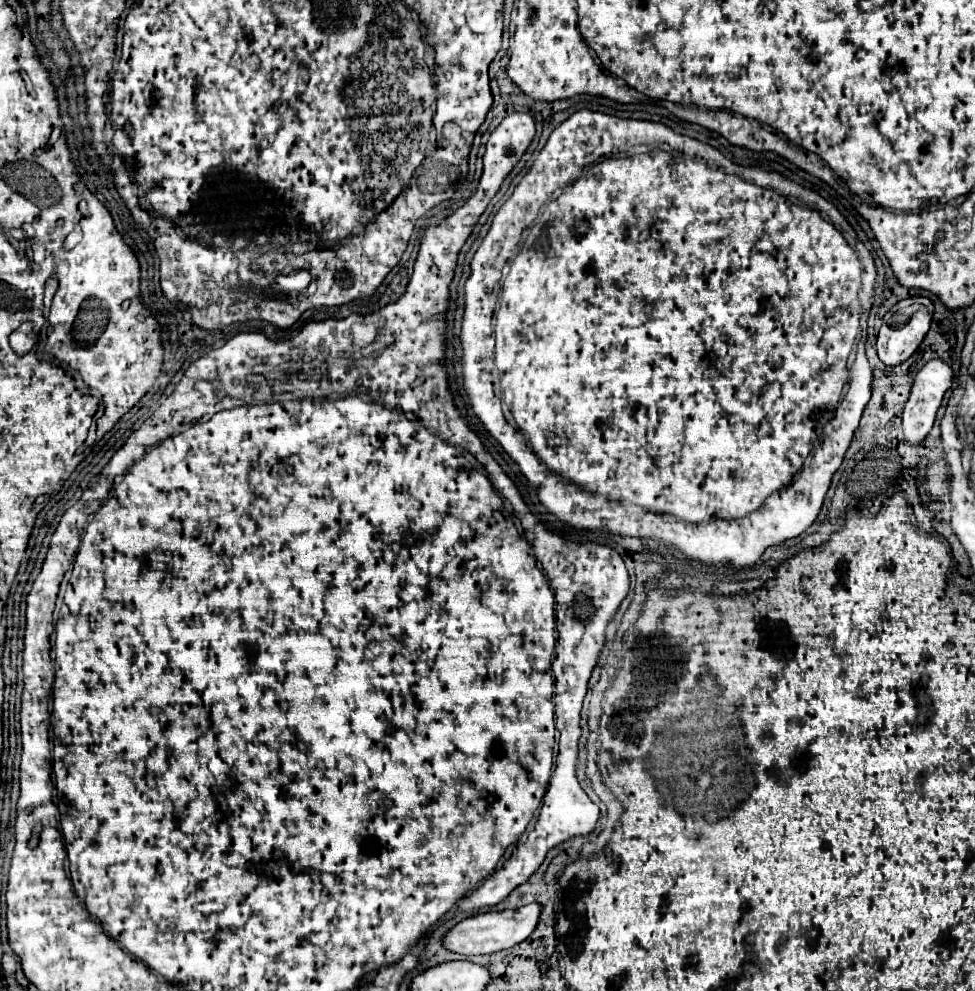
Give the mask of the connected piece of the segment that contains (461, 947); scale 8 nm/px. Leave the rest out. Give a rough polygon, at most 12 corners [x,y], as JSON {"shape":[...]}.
{"shape":[[541,906],[473,914],[443,946],[459,954],[511,948],[535,930]]}

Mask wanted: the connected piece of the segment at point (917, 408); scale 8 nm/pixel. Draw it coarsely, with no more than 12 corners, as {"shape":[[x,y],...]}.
{"shape":[[933,358],[915,376],[903,432],[921,444],[933,428],[953,368]]}

